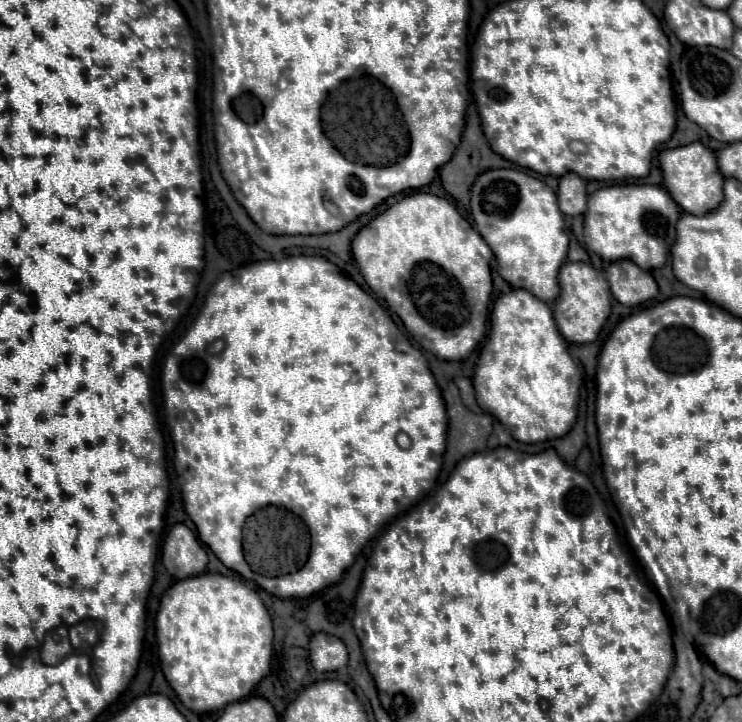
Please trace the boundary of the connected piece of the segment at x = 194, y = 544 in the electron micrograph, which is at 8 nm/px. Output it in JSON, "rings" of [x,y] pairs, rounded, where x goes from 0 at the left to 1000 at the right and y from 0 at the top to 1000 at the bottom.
{"rings":[[[239,724],[225,738],[220,752],[220,783],[236,802],[271,796],[282,780],[279,763],[265,741],[247,724]]]}

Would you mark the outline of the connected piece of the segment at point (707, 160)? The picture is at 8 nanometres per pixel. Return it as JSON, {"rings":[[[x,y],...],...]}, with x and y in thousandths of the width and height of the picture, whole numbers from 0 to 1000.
{"rings":[[[942,195],[912,204],[912,206],[899,206],[888,215],[891,237],[894,237],[894,253],[902,270],[910,276],[910,281],[931,295],[931,298],[950,298],[972,284],[974,276],[974,242],[969,240],[964,212],[953,204],[947,204]]]}

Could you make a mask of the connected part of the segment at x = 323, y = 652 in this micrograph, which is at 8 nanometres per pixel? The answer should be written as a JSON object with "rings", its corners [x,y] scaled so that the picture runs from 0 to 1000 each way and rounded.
{"rings":[[[425,877],[419,882],[416,899],[419,918],[427,929],[451,929],[457,924],[465,924],[470,916],[468,896],[462,893],[462,888],[441,877]]]}

